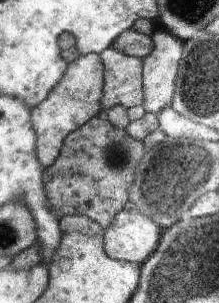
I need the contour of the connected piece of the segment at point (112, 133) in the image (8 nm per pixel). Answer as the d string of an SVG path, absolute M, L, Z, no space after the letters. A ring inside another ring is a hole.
M103 114L77 128L73 136L67 136L64 141L65 152L60 152L61 160L52 164L53 168L45 169L46 194L53 210L59 218L67 215L87 216L105 229L109 228L119 210L129 200L129 187L135 181L140 160L146 154L143 142L133 138L126 129L114 125Z

